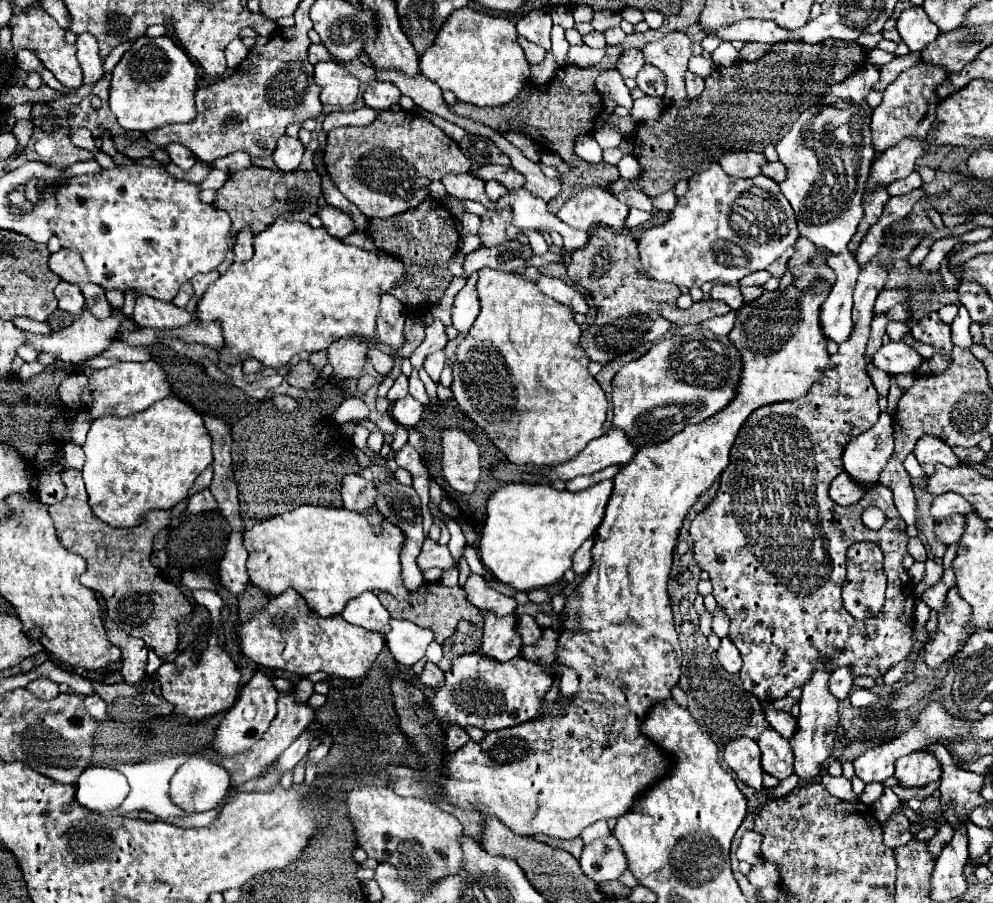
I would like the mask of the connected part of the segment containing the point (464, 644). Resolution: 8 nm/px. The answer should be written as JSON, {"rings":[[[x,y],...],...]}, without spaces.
{"rings":[[[461,620],[457,624],[455,634],[443,644],[443,658],[437,664],[441,670],[449,670],[451,662],[455,656],[463,654],[463,652],[473,652],[473,648],[479,648],[479,640],[483,636],[483,628],[475,626],[467,620]]]}

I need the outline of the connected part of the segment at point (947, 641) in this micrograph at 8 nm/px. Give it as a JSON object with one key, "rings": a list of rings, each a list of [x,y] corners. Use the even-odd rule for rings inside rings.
{"rings":[[[953,586],[947,592],[943,610],[939,612],[937,630],[923,648],[925,664],[929,668],[937,668],[941,662],[955,656],[971,636],[971,606],[963,602],[959,590]]]}

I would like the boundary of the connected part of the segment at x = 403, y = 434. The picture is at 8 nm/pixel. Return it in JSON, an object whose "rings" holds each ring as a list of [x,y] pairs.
{"rings":[[[401,424],[397,426],[397,430],[395,430],[395,440],[393,440],[393,444],[391,444],[391,450],[393,452],[399,452],[405,444],[407,444],[407,436],[409,436],[409,430],[407,428],[403,428]]]}

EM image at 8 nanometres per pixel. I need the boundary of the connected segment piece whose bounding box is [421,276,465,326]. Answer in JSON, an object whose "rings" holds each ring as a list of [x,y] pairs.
{"rings":[[[453,276],[453,280],[451,280],[451,284],[449,284],[449,288],[445,290],[445,294],[441,296],[441,300],[437,302],[437,304],[433,304],[431,308],[429,308],[429,312],[425,312],[423,316],[421,316],[421,324],[423,326],[429,326],[429,324],[433,324],[435,320],[441,320],[445,326],[449,326],[451,324],[451,306],[453,306],[453,300],[455,300],[455,296],[459,294],[459,290],[465,286],[465,278],[463,276]]]}

